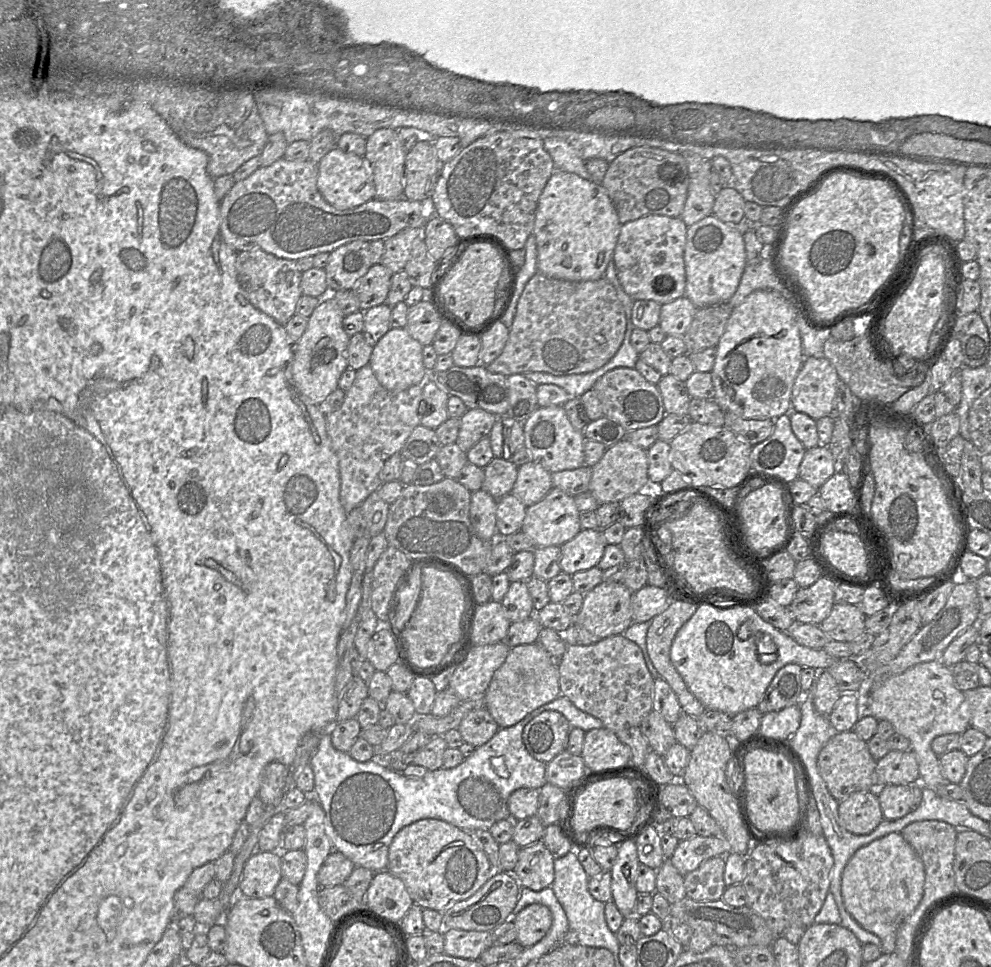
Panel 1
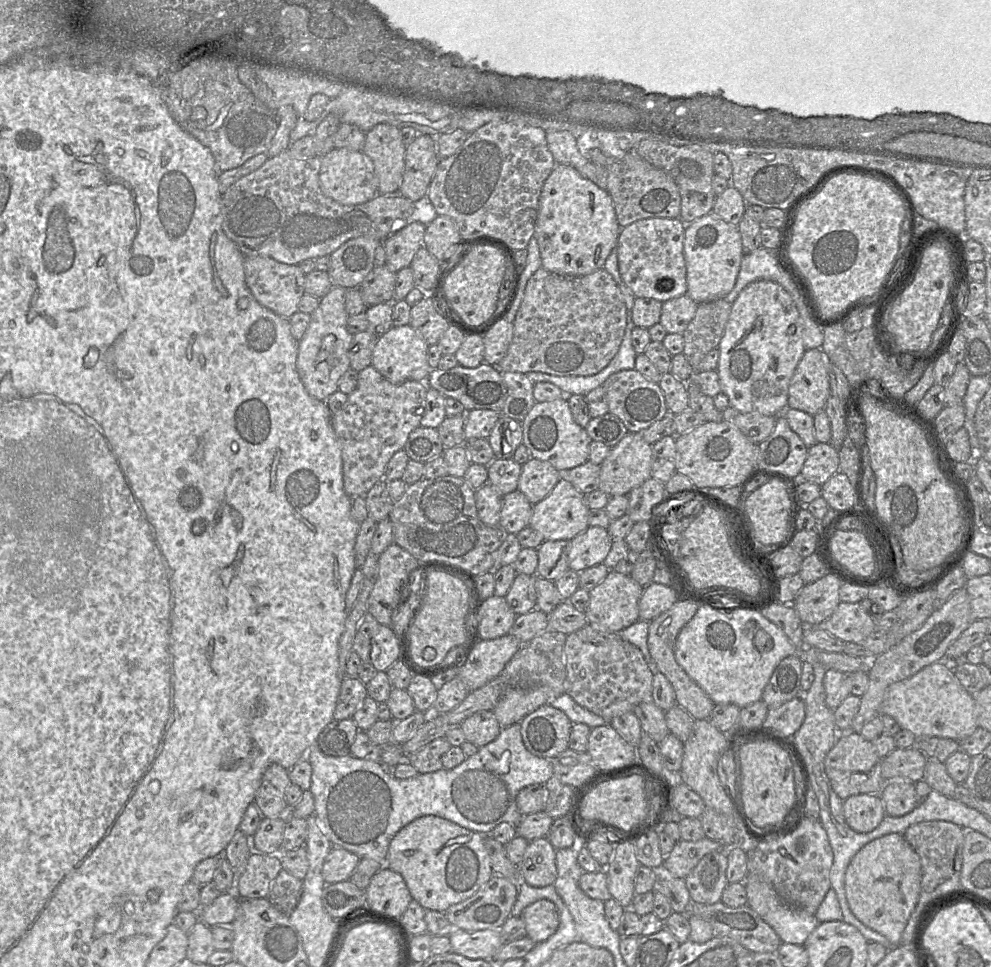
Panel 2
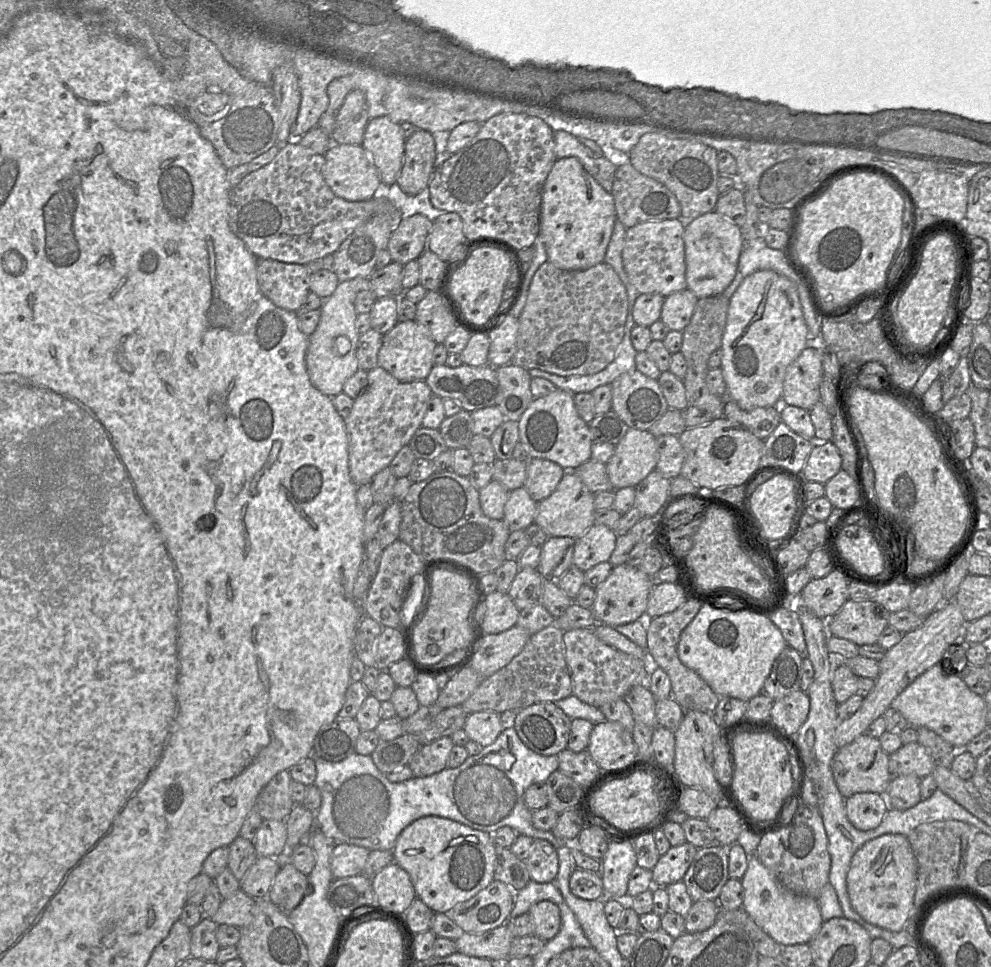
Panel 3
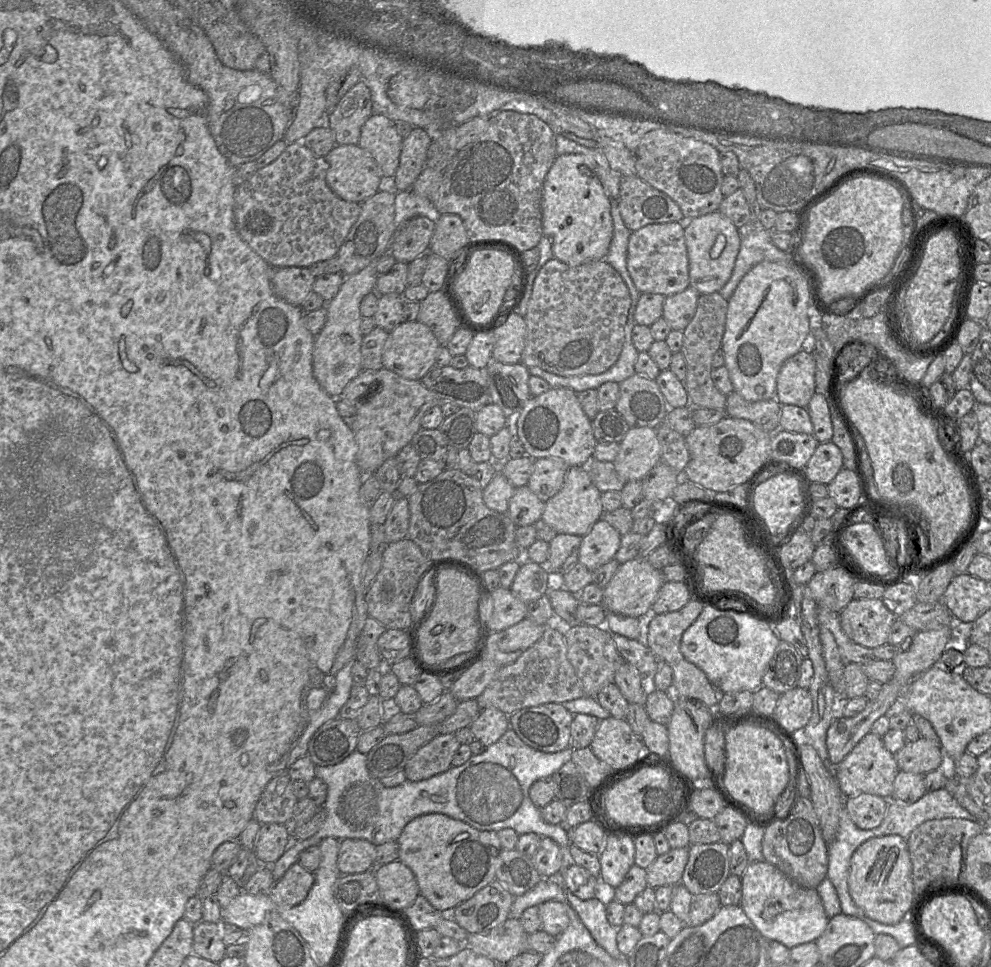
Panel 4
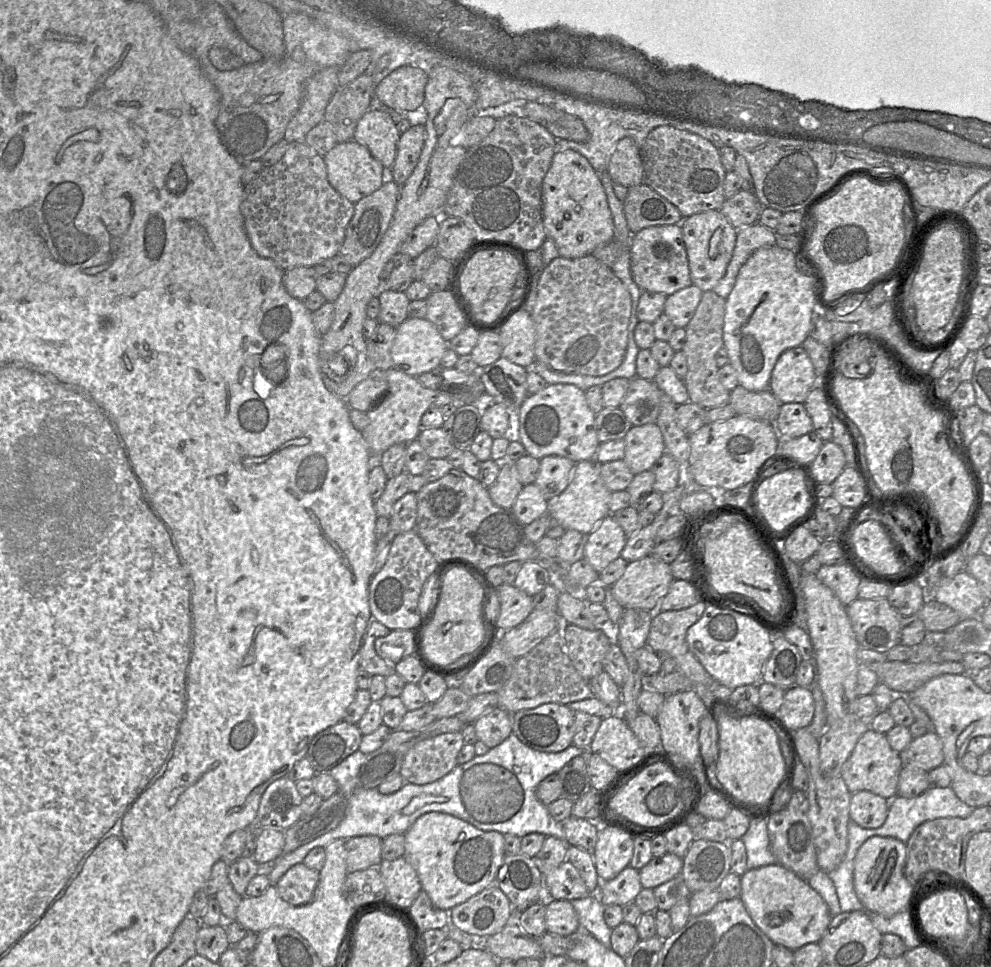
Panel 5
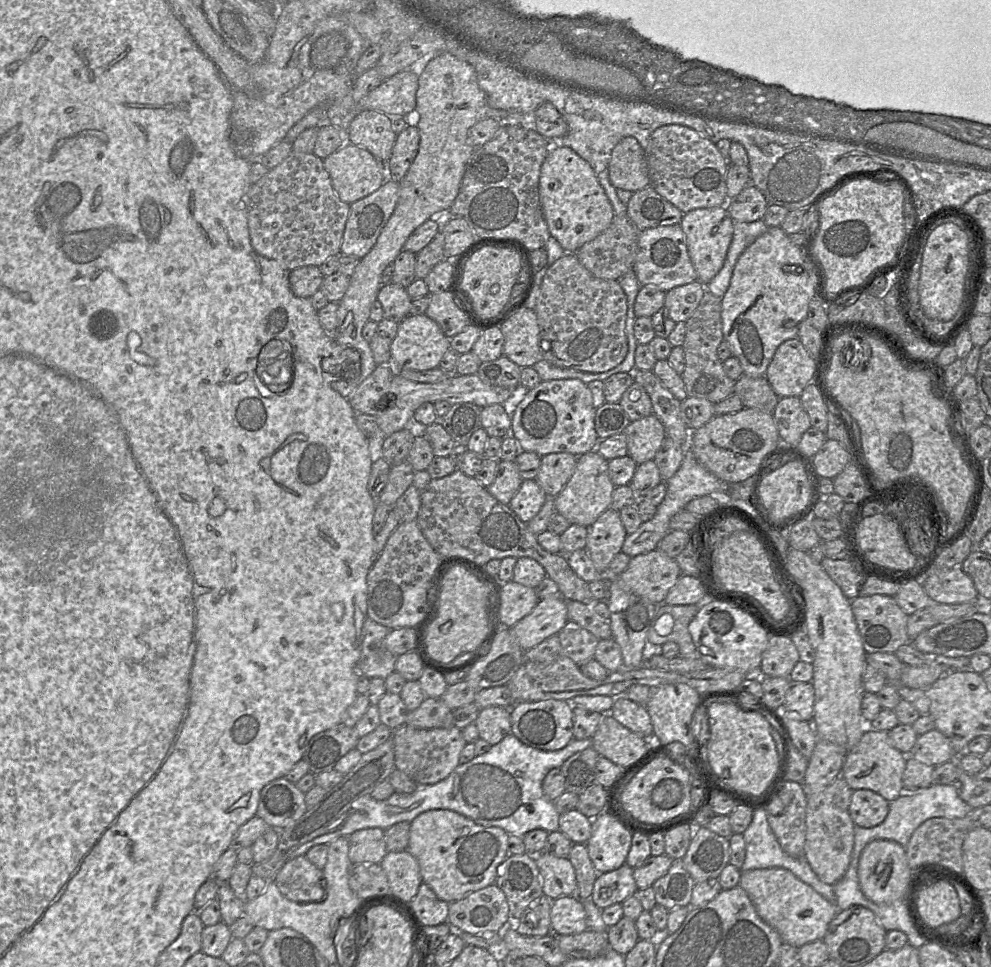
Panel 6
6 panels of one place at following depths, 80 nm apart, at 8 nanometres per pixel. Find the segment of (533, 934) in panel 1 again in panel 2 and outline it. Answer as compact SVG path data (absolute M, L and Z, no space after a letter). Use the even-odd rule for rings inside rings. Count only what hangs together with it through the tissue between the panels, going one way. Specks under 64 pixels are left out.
M547 899L538 900L527 906L521 914L526 933L536 944L547 940L559 926L559 911Z

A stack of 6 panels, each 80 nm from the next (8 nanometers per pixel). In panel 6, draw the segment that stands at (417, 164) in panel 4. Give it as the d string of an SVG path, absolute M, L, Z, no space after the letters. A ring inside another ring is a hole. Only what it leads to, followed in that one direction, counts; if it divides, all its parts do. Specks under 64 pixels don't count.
M408 126L399 134L397 134L395 143L392 149L391 157L386 163L386 174L385 174L383 183L391 179L397 182L401 181L401 179L407 173L410 165L412 164L413 160L415 159L418 153L419 141L420 141L420 135L419 135L419 130L417 126Z

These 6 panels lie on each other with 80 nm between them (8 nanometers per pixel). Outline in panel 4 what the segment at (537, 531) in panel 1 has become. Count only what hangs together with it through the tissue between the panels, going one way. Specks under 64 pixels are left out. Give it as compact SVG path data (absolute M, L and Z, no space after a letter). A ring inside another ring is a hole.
M588 466L569 467L561 489L545 502L541 519L558 534L584 536L603 512L601 491L593 484Z

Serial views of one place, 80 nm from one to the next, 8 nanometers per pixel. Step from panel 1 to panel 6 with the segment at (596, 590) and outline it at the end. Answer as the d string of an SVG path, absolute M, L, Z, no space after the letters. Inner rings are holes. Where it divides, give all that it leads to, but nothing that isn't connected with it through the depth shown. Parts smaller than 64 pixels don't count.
M655 549L631 557L619 583L624 590L660 605L681 575L675 558Z

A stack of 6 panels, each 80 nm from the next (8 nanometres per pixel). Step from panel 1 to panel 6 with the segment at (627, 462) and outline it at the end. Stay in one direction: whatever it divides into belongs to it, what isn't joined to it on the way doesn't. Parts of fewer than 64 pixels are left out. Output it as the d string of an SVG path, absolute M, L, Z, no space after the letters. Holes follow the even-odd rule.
M654 414L632 421L623 433L627 439L627 456L637 465L654 459L666 437L663 424Z

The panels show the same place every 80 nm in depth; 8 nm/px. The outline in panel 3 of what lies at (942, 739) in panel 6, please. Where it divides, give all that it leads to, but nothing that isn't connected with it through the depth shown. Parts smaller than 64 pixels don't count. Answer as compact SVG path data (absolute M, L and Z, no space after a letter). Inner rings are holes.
M920 743L902 745L889 756L888 768L892 776L916 775L924 778L930 775L937 761Z

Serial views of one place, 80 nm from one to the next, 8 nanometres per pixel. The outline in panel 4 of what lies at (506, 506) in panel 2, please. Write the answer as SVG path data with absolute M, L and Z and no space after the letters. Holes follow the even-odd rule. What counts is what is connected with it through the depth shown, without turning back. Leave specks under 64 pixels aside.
M524 485L515 488L507 514L517 526L533 525L541 519L544 508L545 502Z

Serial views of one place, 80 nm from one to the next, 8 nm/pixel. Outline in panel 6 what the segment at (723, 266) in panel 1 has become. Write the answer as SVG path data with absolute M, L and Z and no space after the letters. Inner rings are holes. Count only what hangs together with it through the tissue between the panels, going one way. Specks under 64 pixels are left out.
M721 207L694 209L683 214L680 227L684 232L689 257L695 268L697 280L707 285L722 268L733 238L734 221Z

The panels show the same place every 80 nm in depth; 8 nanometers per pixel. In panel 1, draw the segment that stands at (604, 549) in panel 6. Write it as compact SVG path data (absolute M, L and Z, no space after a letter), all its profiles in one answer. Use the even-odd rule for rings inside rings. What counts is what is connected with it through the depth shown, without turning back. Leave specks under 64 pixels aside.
M581 529L575 537L560 546L561 571L573 575L597 566L606 545L603 529Z

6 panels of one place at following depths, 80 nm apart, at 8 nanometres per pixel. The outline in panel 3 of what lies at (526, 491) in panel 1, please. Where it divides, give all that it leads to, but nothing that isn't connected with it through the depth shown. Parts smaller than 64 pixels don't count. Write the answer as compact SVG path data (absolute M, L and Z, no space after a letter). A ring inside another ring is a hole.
M531 458L527 462L523 487L537 502L547 498L556 489L566 470L559 464L541 458Z

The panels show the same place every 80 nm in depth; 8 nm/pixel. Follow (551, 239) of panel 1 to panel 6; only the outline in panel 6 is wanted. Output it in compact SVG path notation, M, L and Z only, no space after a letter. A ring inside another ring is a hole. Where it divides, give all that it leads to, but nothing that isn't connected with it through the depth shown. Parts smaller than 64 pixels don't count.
M569 147L550 149L540 170L539 199L549 233L566 253L575 253L605 231L614 219L613 207L590 164Z

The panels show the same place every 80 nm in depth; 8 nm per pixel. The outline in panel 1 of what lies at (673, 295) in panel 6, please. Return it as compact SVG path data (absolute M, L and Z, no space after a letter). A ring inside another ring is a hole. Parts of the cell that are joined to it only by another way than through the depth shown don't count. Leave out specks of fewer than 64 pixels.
M679 297L661 305L659 326L666 335L683 336L697 307L686 297Z

